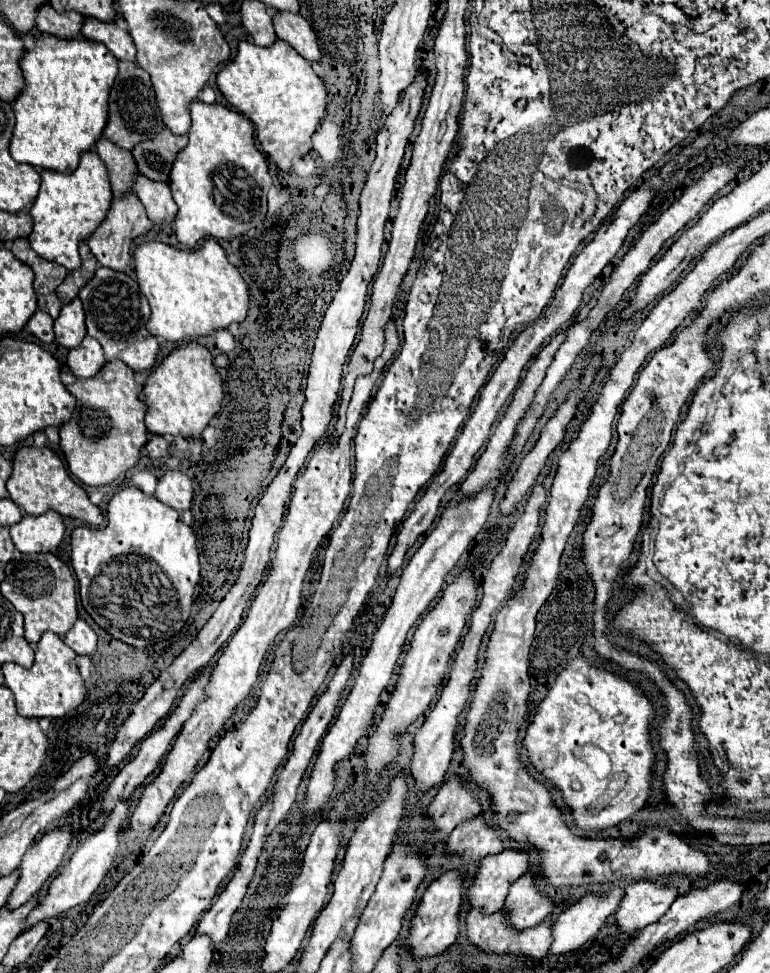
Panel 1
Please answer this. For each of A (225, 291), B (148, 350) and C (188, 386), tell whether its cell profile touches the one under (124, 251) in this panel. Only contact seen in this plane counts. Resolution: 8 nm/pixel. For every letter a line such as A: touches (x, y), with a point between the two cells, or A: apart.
A: touches (132, 256)
B: touches (111, 269)
C: apart

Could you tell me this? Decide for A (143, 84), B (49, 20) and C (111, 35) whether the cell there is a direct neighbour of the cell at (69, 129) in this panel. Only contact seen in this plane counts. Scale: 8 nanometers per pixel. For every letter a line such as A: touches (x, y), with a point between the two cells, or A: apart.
A: touches (109, 98)
B: touches (59, 37)
C: touches (103, 44)

